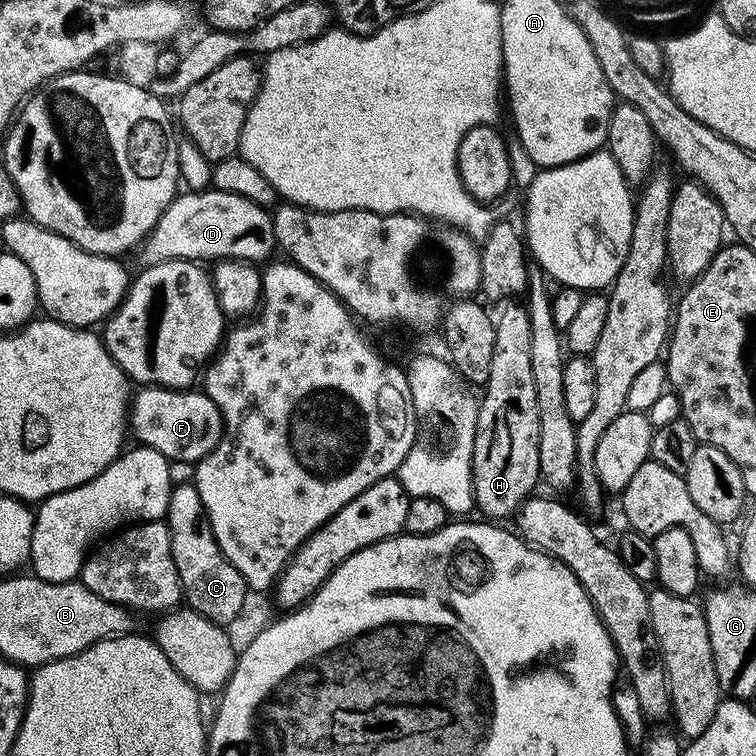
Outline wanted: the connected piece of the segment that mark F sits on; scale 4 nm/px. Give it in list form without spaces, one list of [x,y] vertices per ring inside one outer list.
[[[144,386],[140,393],[133,395],[130,400],[130,432],[136,435],[141,445],[158,450],[158,454],[165,456],[169,462],[181,460],[189,466],[195,465],[206,454],[210,454],[218,446],[224,433],[224,419],[220,407],[212,401],[202,390],[173,390]]]

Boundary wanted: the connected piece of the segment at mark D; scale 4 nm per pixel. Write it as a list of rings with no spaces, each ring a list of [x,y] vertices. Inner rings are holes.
[[[207,190],[202,192],[185,191],[170,202],[170,206],[152,227],[152,233],[145,238],[138,249],[140,264],[159,264],[161,260],[191,260],[193,262],[215,262],[217,260],[267,261],[268,255],[276,248],[276,235],[269,209],[250,202],[238,194]]]

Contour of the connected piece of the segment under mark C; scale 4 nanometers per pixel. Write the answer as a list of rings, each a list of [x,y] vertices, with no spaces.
[[[177,483],[172,489],[166,523],[172,535],[174,566],[178,566],[178,578],[187,607],[204,615],[214,623],[227,626],[242,607],[242,600],[249,591],[242,574],[222,554],[212,533],[202,498],[198,498],[195,483]]]

